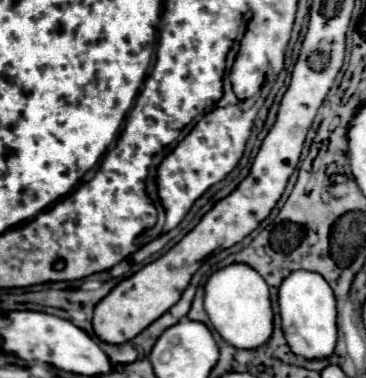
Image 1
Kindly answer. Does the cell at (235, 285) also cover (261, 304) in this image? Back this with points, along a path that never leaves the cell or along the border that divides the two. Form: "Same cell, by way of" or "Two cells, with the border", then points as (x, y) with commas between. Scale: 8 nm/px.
Same cell, by way of (246, 300)

